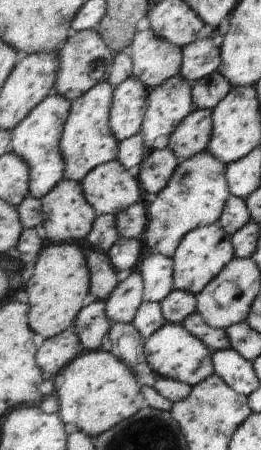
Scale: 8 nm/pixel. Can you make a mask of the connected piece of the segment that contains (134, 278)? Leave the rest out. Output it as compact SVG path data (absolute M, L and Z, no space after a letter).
M132 272L106 301L108 317L115 323L132 323L144 301L144 278Z

